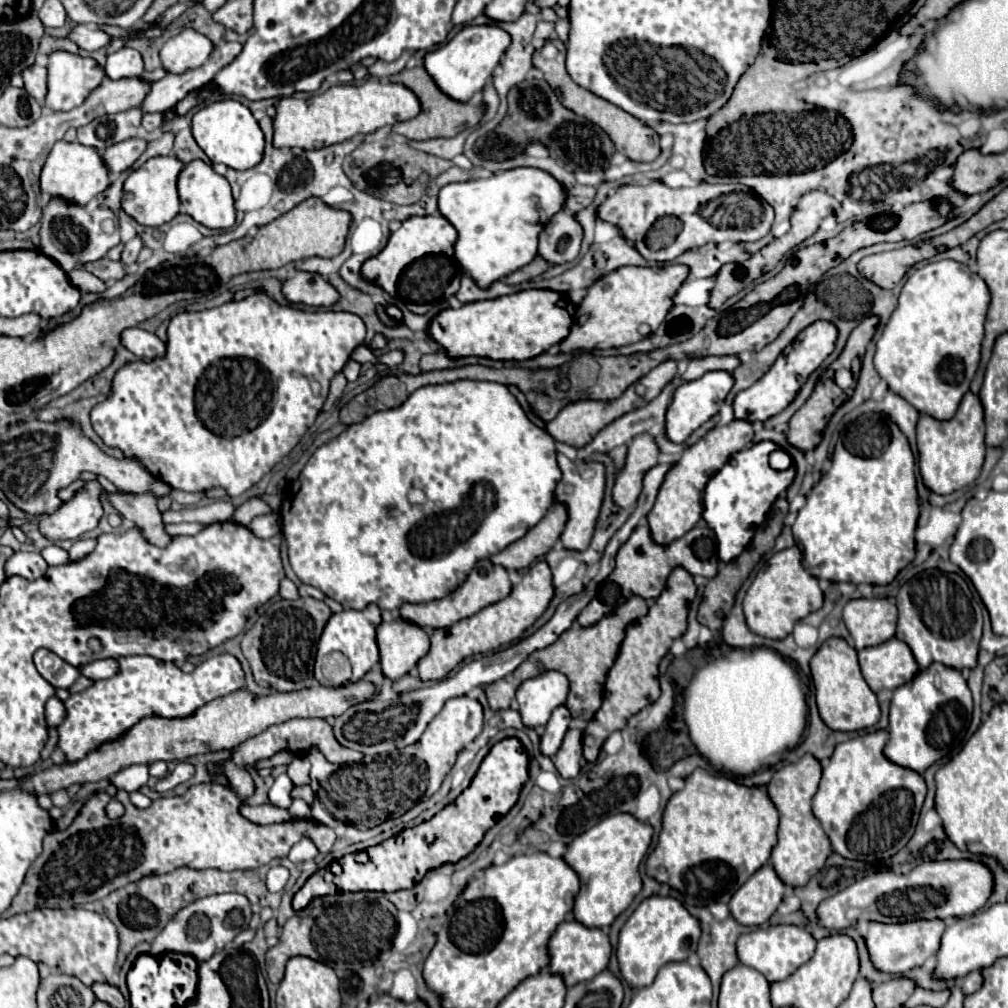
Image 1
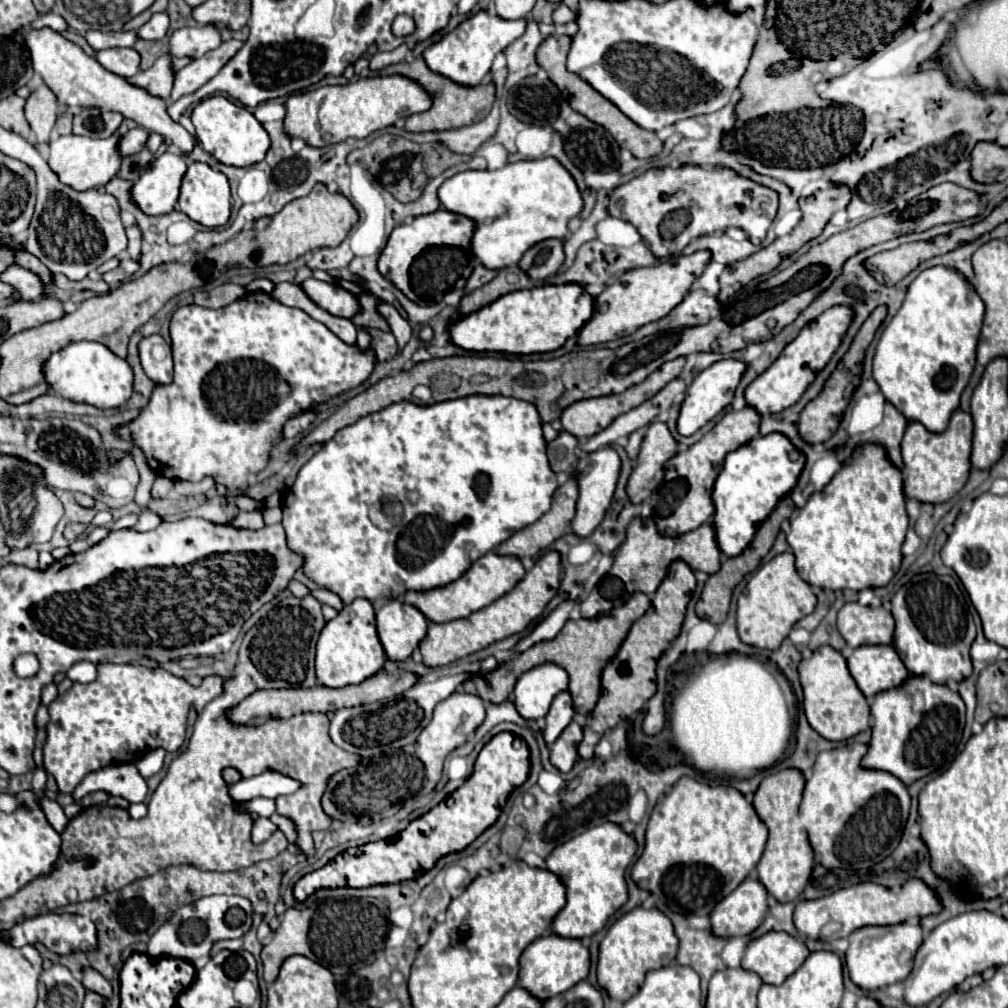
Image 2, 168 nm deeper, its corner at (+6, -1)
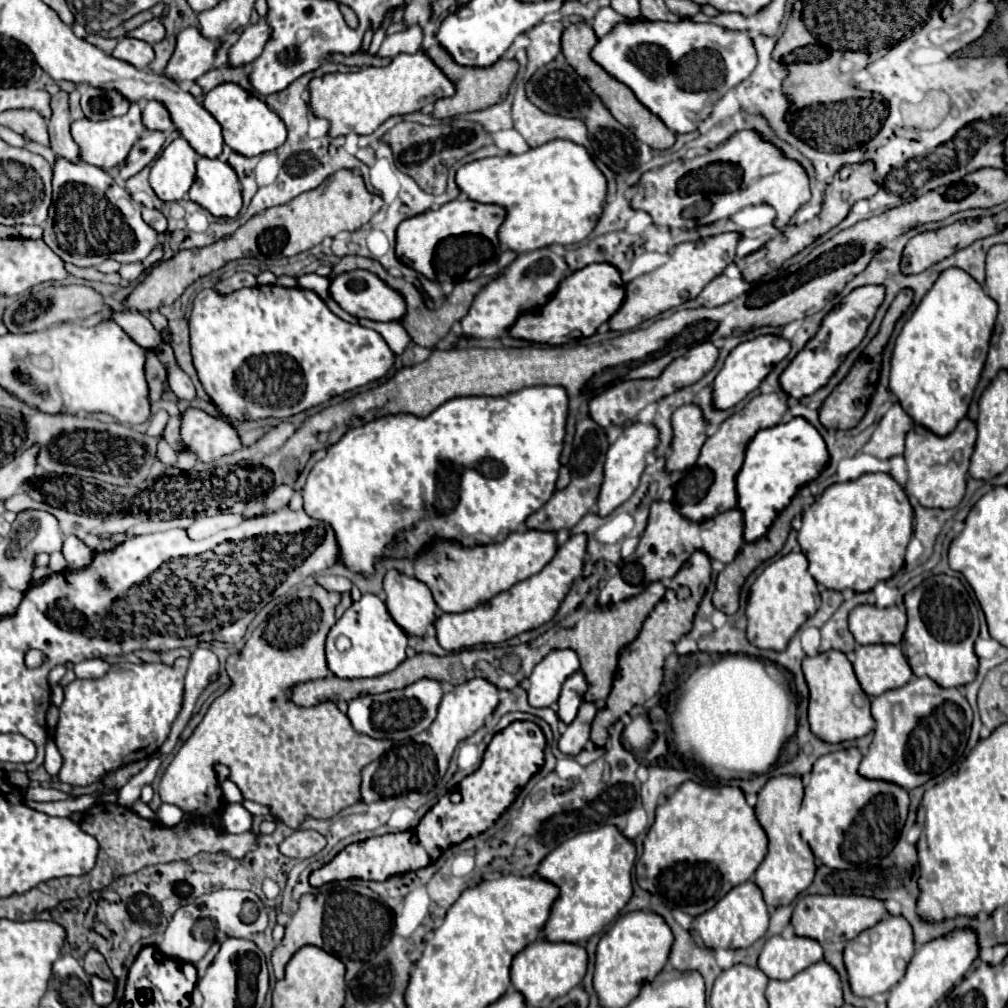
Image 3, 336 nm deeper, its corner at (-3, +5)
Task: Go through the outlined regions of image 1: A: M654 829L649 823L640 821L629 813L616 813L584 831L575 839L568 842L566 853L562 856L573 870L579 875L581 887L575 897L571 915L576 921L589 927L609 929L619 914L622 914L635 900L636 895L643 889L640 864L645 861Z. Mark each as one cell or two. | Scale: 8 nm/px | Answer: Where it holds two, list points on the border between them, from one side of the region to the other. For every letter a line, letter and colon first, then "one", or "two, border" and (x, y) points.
A: one

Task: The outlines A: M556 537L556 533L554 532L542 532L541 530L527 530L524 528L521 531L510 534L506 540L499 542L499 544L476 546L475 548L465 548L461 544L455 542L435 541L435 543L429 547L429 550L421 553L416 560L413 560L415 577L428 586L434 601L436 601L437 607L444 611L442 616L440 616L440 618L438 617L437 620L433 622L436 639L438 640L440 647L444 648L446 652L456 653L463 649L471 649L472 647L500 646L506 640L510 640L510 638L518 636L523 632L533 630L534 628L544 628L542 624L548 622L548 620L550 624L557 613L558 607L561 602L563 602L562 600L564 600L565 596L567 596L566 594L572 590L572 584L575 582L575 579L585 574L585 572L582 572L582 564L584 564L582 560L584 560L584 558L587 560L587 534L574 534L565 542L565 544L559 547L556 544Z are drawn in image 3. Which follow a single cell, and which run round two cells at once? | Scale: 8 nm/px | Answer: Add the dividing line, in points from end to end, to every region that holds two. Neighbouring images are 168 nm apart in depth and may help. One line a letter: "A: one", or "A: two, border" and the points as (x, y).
A: two, border (557, 546), (552, 557), (536, 573), (514, 583), (472, 609), (444, 613)

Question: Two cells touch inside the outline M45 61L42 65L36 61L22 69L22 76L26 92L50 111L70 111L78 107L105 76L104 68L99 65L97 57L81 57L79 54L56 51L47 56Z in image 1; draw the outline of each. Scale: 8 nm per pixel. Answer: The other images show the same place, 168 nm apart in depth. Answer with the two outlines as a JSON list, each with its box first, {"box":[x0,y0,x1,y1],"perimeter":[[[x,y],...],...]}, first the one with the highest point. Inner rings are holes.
[{"box":[43,51,105,111],"perimeter":[[[56,51],[47,56],[45,61],[48,77],[43,106],[50,111],[70,111],[78,107],[85,101],[89,93],[98,87],[105,76],[104,68],[99,65],[97,57],[81,57],[79,54]]]},{"box":[22,61,48,105],"perimeter":[[[36,61],[33,65],[22,69],[22,76],[26,92],[43,105],[47,90],[48,69],[45,63],[42,62],[42,65],[40,63]]]}]

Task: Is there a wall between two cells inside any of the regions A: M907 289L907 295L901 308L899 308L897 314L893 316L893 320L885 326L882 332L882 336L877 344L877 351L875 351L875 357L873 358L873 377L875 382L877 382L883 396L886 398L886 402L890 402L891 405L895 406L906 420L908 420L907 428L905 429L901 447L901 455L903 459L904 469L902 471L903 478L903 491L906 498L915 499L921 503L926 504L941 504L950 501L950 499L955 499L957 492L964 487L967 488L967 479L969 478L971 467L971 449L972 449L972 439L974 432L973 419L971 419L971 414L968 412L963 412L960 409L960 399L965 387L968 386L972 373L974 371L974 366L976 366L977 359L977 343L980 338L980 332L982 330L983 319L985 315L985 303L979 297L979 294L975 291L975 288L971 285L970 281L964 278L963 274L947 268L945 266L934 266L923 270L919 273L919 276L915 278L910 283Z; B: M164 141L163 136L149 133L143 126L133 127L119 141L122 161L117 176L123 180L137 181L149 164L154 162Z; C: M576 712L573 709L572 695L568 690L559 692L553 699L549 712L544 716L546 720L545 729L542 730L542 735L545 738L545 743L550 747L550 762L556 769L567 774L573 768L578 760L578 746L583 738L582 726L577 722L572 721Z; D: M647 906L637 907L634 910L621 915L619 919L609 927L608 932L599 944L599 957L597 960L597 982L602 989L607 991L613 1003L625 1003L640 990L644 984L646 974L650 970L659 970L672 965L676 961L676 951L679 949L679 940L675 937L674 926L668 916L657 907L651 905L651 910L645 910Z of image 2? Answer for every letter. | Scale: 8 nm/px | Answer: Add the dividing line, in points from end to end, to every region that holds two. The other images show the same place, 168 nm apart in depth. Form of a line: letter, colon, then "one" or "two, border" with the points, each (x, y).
A: two, border (959, 409), (950, 416), (947, 426), (938, 433), (930, 432), (918, 421), (908, 422)
B: two, border (150, 133), (139, 151), (122, 157)
C: two, border (571, 720), (560, 733), (550, 746)
D: one

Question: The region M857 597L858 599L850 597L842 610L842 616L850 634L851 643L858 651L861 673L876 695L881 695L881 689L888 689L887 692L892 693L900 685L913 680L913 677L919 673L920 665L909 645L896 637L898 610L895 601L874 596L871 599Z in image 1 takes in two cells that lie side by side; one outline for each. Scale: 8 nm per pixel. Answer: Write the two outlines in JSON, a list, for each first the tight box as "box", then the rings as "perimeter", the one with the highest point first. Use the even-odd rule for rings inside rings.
[{"box":[843,597,898,649],"perimeter":[[[874,597],[850,600],[843,608],[843,621],[854,649],[874,647],[896,636],[898,610],[890,598]]]},{"box":[858,636,920,695],"perimeter":[[[896,636],[891,637],[885,643],[880,643],[880,645],[860,649],[858,651],[858,660],[865,682],[876,695],[881,695],[881,689],[888,689],[887,692],[892,693],[900,685],[913,680],[913,677],[920,670],[920,665],[913,656],[909,645]]]}]

